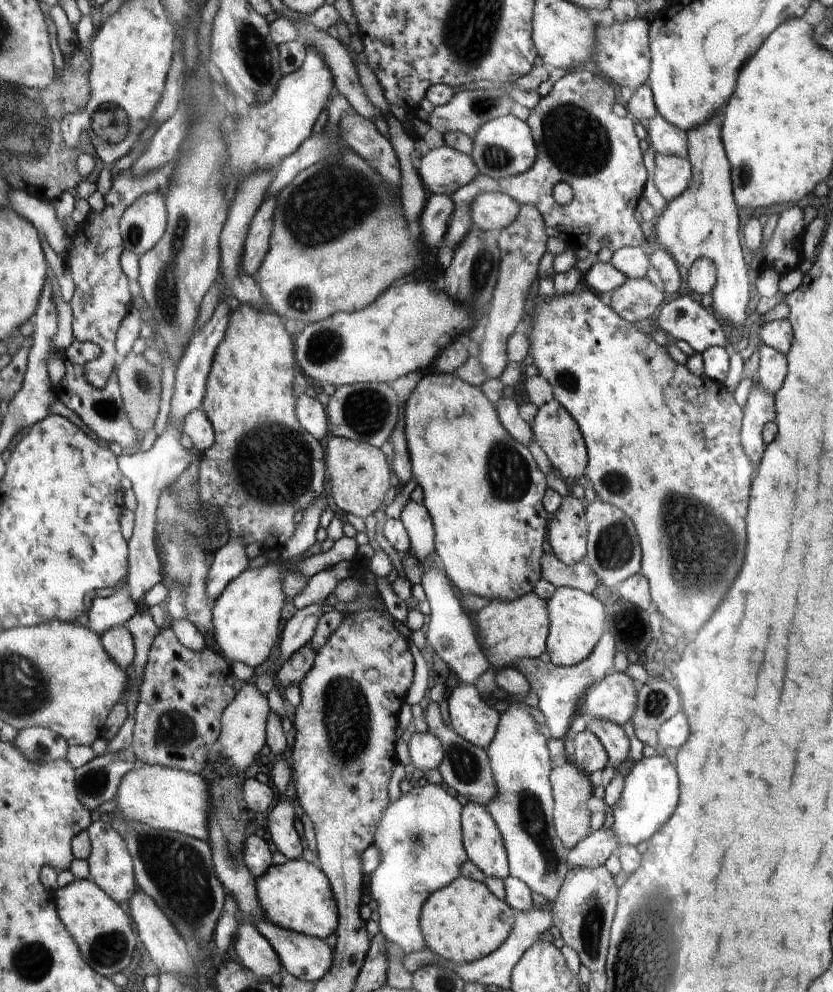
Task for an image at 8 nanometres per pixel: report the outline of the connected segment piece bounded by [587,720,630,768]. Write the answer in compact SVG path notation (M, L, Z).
M592 720L588 722L587 727L601 744L605 746L606 753L609 756L609 765L612 768L618 768L629 759L630 741L623 728L606 720Z

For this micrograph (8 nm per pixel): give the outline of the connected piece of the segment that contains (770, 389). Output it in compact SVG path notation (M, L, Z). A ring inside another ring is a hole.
M760 345L760 366L758 366L758 386L776 398L787 376L787 358L768 346Z

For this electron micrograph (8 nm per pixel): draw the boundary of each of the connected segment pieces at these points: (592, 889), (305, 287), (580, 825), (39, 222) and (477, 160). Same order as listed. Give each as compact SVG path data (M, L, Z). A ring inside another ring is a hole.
M605 865L574 868L565 877L560 894L552 905L552 926L561 931L566 946L571 947L581 964L591 973L604 973L609 950L609 936L616 913L618 888Z
M346 148L342 152L338 152L336 156L332 154L330 158L322 158L322 162L314 163L309 168L302 170L295 178L286 186L278 195L278 216L273 217L274 231L270 240L269 255L266 256L265 263L261 265L260 271L254 277L261 294L268 304L268 308L272 312L282 316L286 321L300 321L310 324L319 322L320 320L329 319L334 312L355 312L362 311L362 308L369 307L374 300L380 298L387 290L388 286L396 280L400 280L402 276L406 276L408 272L414 270L414 266L420 264L420 246L416 242L416 236L410 230L410 224L406 220L406 216L402 214L401 198L399 194L394 194L394 189L386 185L382 180L382 176L378 172L374 172L366 161L362 160L357 153Z
M568 760L566 764L554 768L552 773L552 788L553 798L556 802L553 825L556 826L557 836L564 842L565 849L569 850L591 834L590 812L588 812L586 802L588 802L590 796L592 796L592 786L590 786L588 778L586 778L584 774L580 774L580 772L572 766L572 762Z
M9 190L9 206L24 216L48 240L54 253L67 256L72 250L71 238L63 233L57 221L54 204L28 191Z
M513 115L497 117L486 122L472 138L471 158L479 174L490 176L494 180L506 179L529 171L537 161L537 144L533 140L532 130L526 122Z

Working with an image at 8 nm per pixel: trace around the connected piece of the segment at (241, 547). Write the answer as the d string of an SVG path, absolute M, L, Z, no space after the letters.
M230 538L226 546L214 552L205 581L206 592L212 600L218 599L222 592L248 569L246 547L242 540Z

